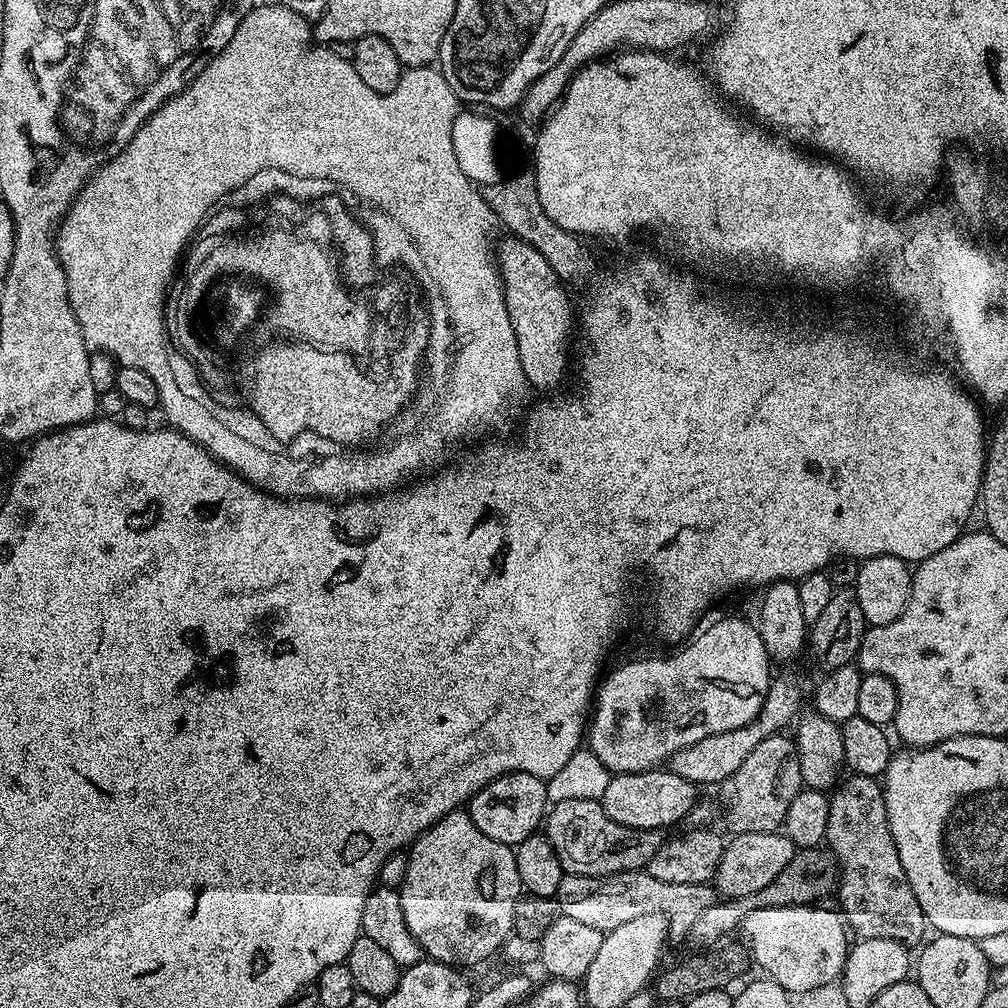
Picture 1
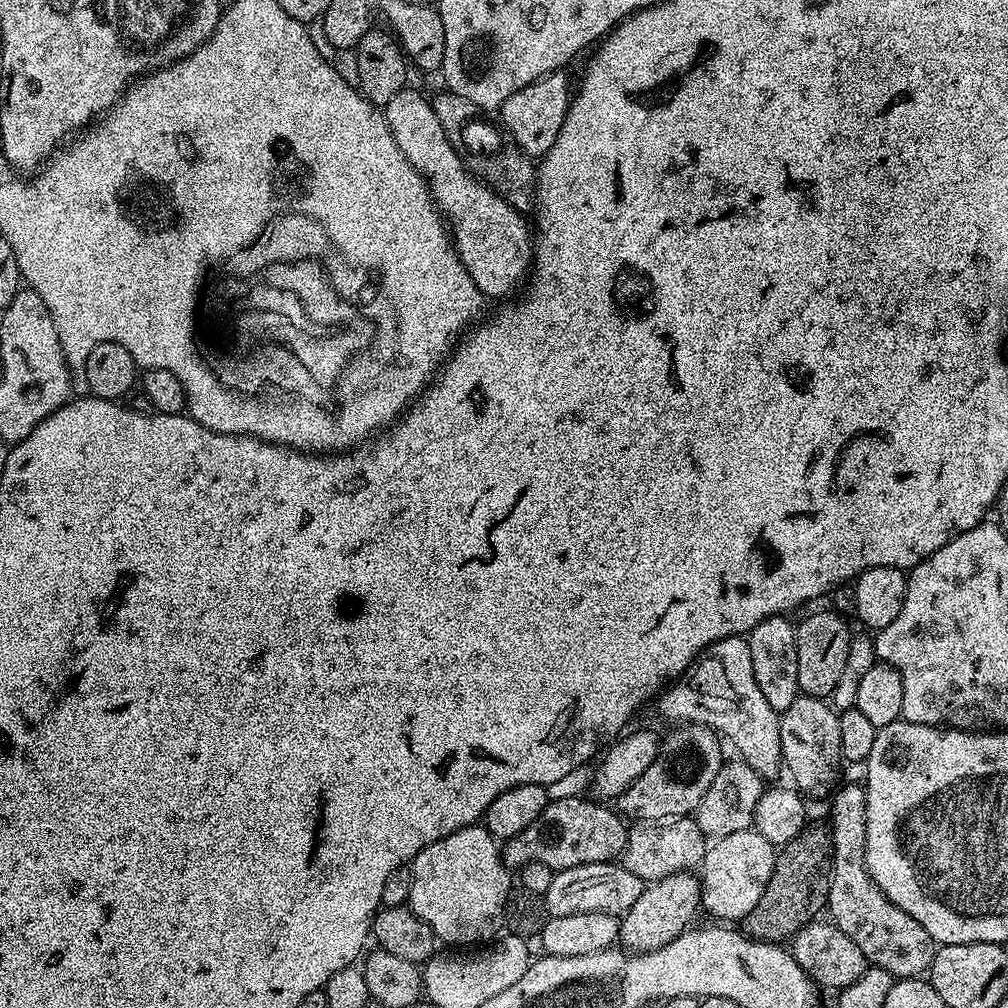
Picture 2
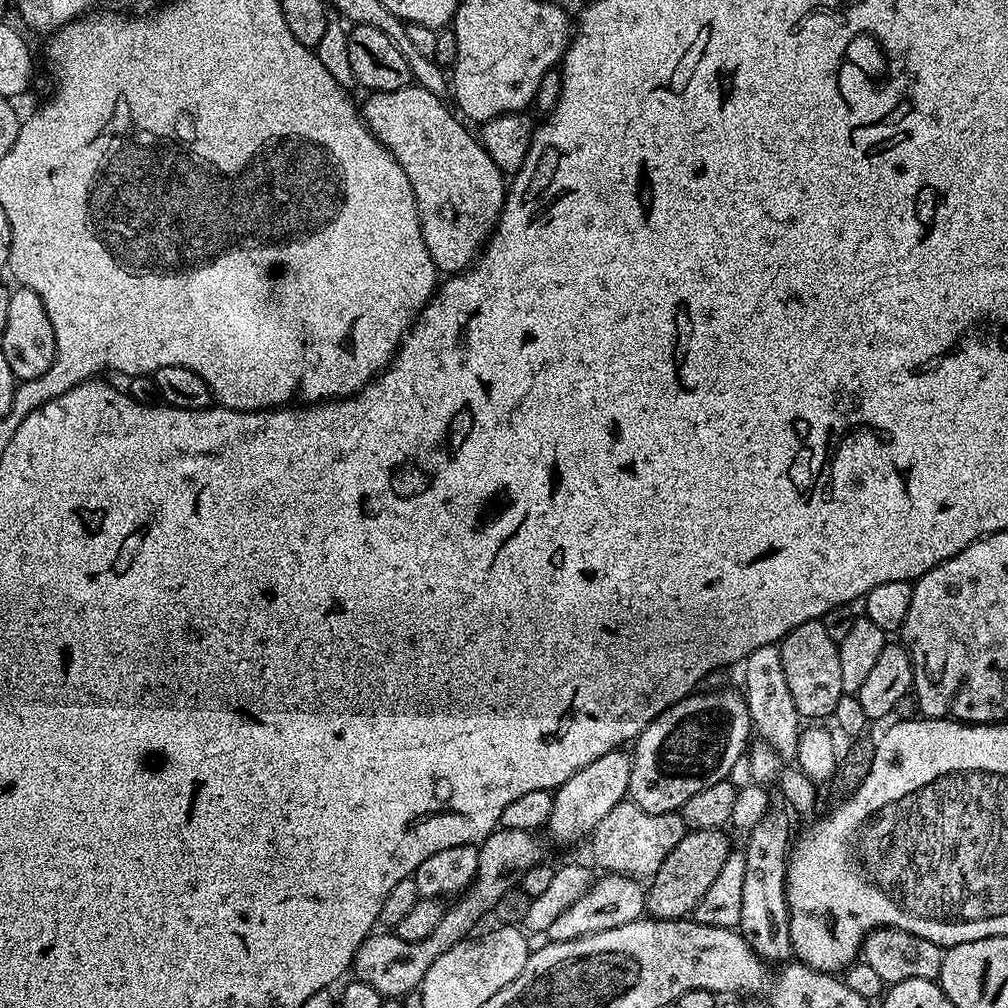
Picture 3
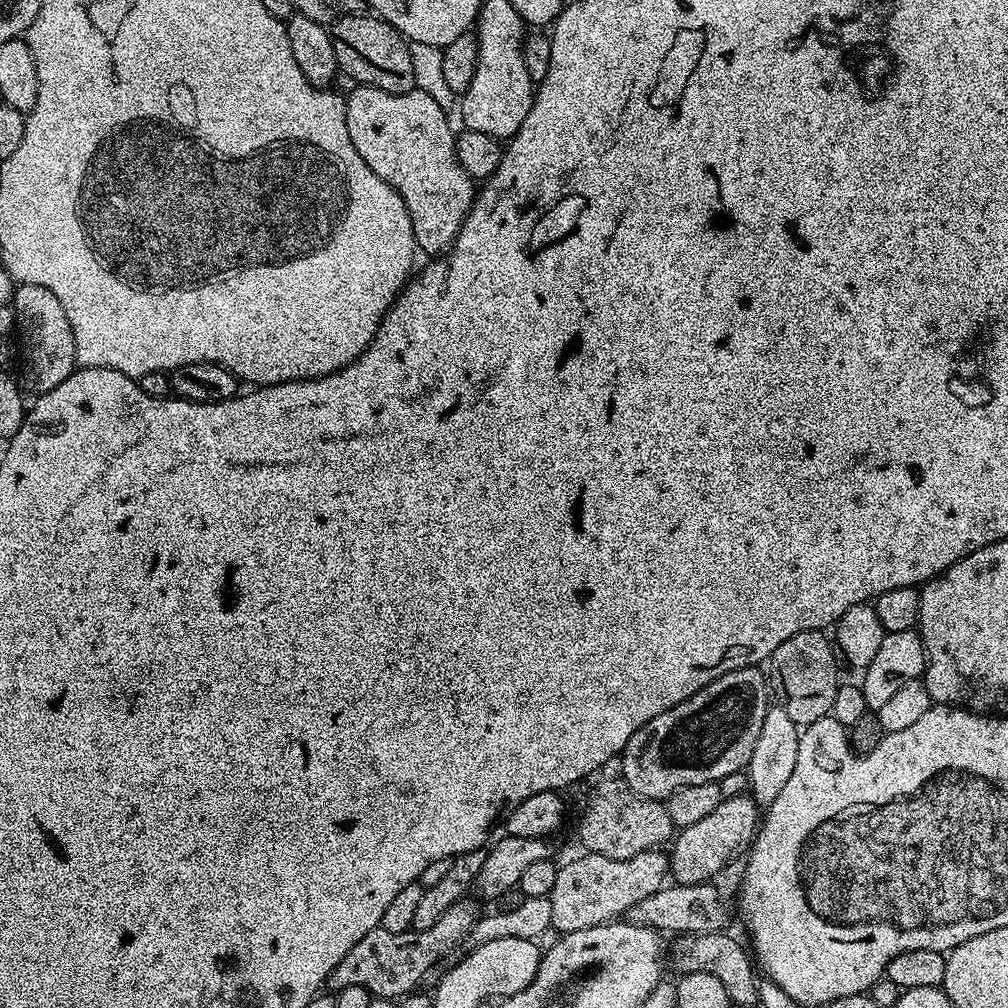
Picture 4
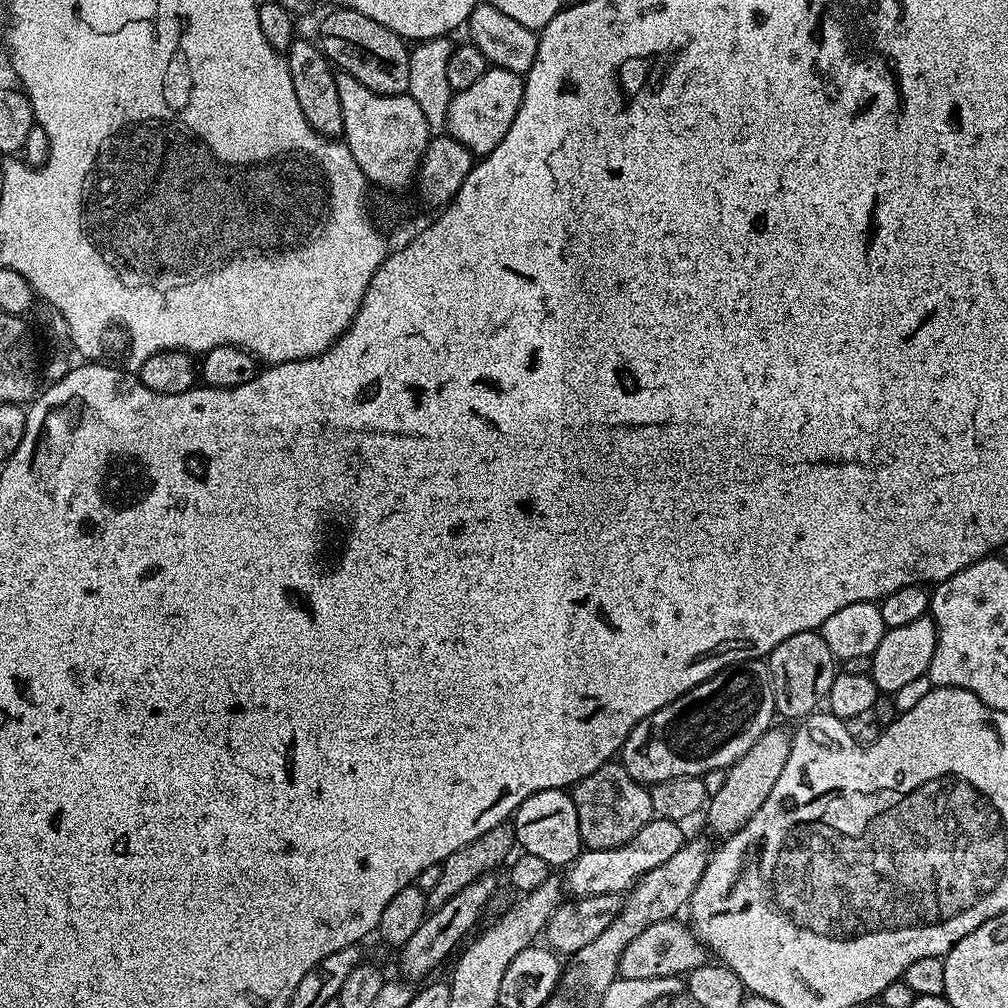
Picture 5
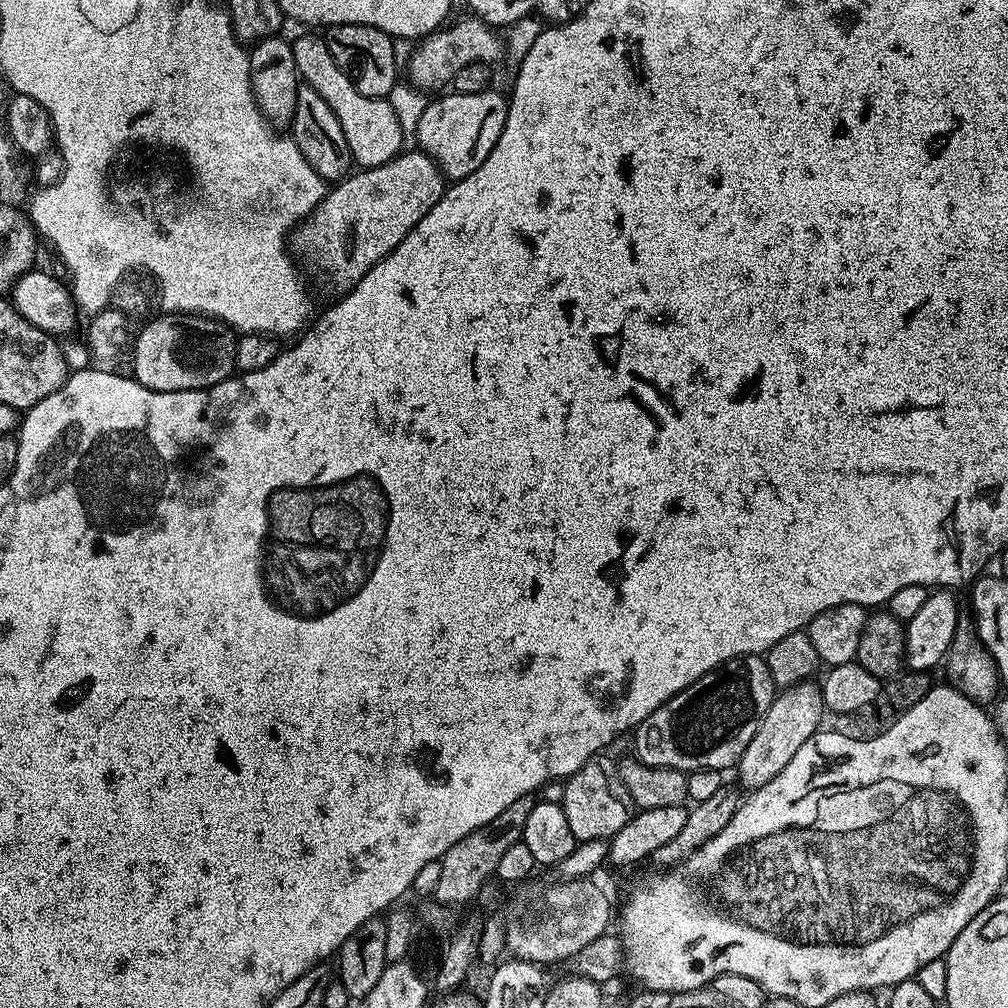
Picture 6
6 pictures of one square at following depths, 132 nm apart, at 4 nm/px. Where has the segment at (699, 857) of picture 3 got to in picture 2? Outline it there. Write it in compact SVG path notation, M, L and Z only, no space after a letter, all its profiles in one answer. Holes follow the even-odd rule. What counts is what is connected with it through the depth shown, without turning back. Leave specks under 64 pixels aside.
M691 871L675 872L645 886L642 898L638 898L638 902L634 902L634 906L630 906L630 910L623 913L619 943L633 953L653 952L687 932L695 921L692 919L695 918L696 911L699 913L702 908L702 884L692 876L695 875Z

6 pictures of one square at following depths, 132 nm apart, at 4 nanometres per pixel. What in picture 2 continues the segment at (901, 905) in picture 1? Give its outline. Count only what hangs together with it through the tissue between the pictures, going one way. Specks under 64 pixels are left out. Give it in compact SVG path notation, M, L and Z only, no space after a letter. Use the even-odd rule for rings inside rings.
M848 784L831 797L832 860L827 914L831 923L862 950L869 965L886 970L894 978L920 978L931 969L938 947L935 940L906 910L894 906L890 898L868 875L864 861L866 850L866 810L868 793L863 787Z

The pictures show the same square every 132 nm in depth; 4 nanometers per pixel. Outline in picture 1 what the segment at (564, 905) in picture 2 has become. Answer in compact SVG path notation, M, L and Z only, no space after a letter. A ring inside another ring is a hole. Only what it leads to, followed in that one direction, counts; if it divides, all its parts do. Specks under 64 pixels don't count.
M646 870L619 872L613 876L564 875L554 897L560 905L560 915L575 918L586 926L594 926L599 932L618 930L625 922L634 922L642 914L658 914L675 918L697 916L702 910L710 910L718 901L718 893L711 883L662 882Z

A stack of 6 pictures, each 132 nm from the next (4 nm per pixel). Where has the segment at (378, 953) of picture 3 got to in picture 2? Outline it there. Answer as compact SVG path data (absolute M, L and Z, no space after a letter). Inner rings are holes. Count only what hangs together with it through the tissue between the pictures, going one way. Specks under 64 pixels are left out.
M575 796L549 800L546 810L542 810L542 814L538 814L538 818L534 818L534 822L530 822L530 826L526 826L522 834L503 841L504 865L509 870L519 870L530 862L542 862L553 870L559 870L583 864L606 864L615 861L623 853L628 841L625 821L619 811L611 812L604 805L607 803L588 799Z

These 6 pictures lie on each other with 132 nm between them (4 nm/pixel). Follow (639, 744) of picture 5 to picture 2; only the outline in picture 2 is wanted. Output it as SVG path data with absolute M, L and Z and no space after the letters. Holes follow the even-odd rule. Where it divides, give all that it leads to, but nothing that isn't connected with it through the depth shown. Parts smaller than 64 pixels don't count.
M682 724L671 731L668 737L663 737L660 752L646 774L642 774L642 778L635 780L618 798L619 811L629 821L643 822L695 813L698 802L702 802L702 794L710 790L710 782L714 782L718 770L726 763L726 755L720 749L721 737L712 728Z

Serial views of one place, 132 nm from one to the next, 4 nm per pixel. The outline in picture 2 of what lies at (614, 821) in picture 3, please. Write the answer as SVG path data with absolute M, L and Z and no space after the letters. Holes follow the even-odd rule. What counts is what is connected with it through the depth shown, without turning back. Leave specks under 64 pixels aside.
M691 815L636 822L628 828L622 863L630 874L638 874L646 882L661 880L675 872L696 870L703 860L705 863L706 838Z

